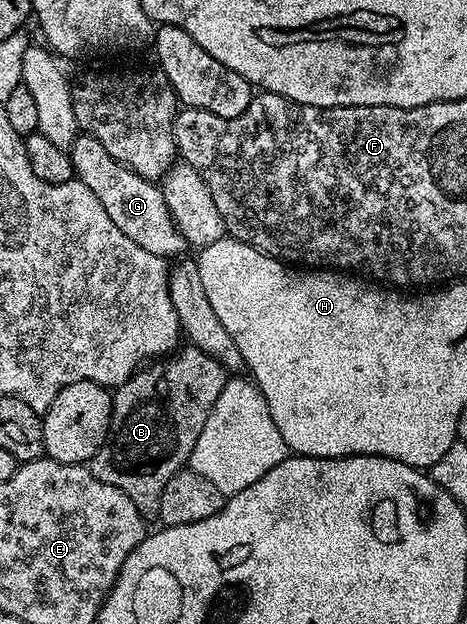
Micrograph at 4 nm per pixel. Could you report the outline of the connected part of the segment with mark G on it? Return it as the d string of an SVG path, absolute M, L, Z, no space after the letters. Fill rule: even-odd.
M83 132L77 133L70 153L73 175L86 184L94 196L98 196L102 208L106 208L106 216L110 216L110 220L114 220L114 224L134 240L134 244L142 244L146 252L154 252L154 256L165 260L175 259L189 249L188 242L182 232L178 232L166 208L163 189L155 181L138 176L130 168L118 164L118 160L114 160L114 156L94 140L94 136Z

